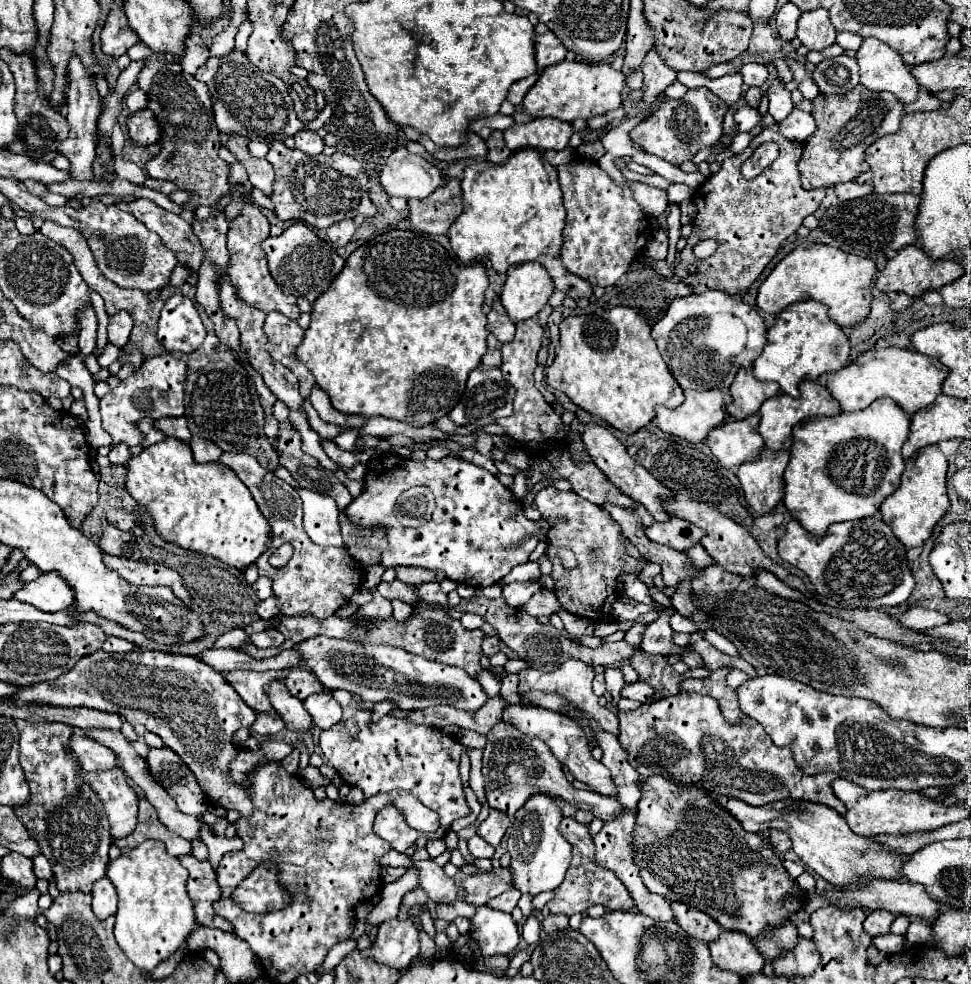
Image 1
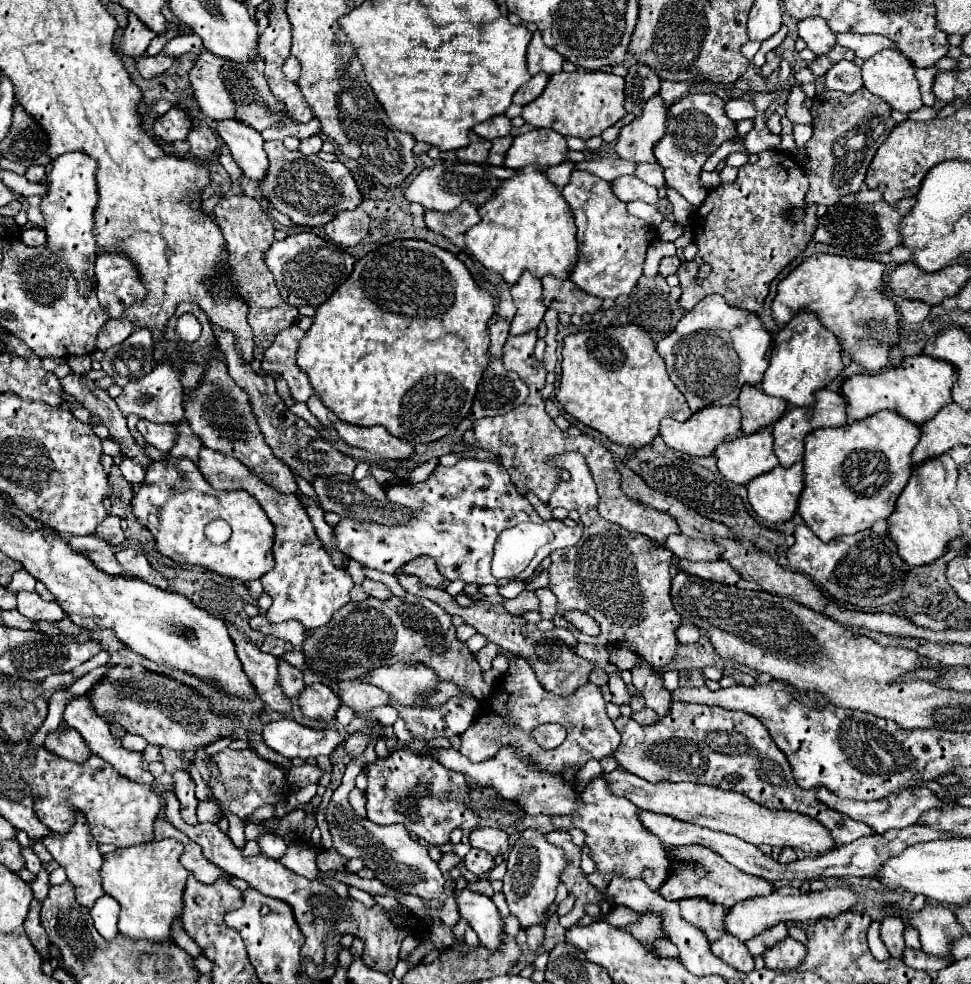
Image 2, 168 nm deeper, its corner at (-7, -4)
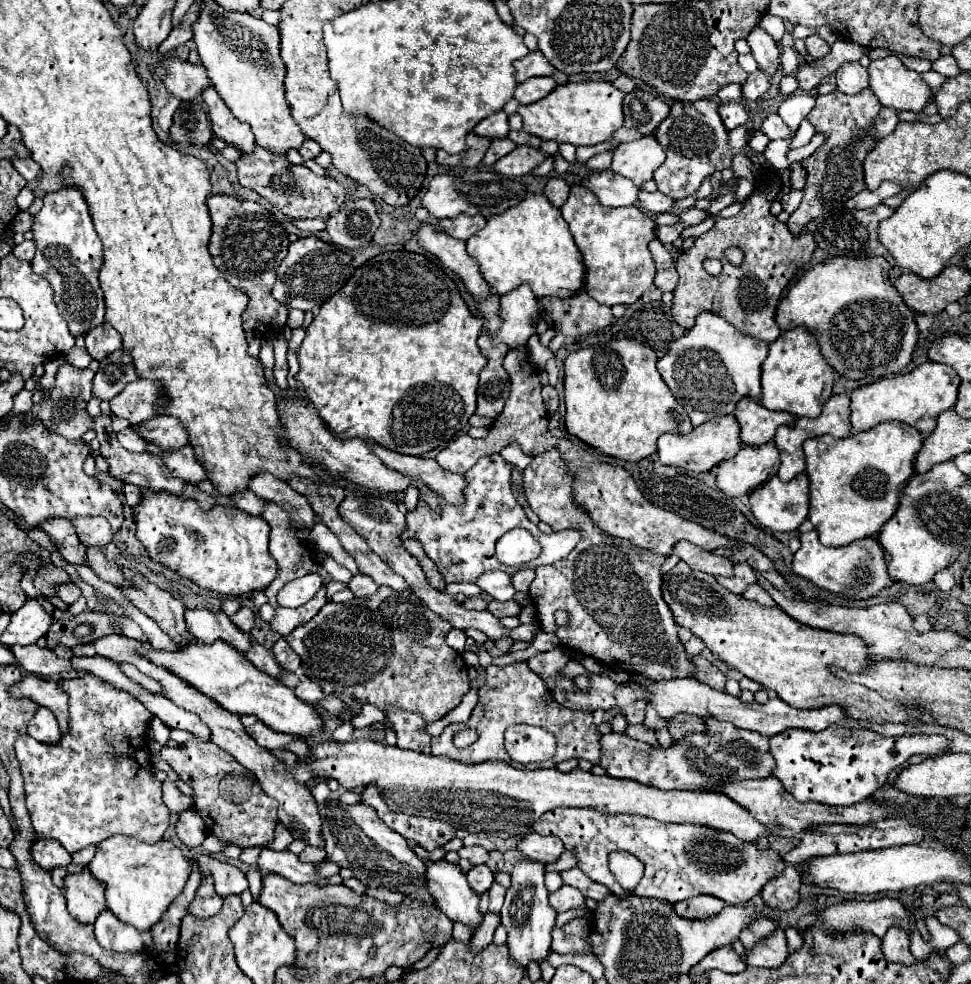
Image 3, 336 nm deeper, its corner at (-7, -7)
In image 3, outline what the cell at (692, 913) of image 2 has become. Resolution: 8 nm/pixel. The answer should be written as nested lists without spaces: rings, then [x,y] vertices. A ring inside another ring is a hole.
[[[700,895],[696,899],[684,899],[680,903],[674,903],[676,913],[684,919],[706,919],[718,915],[724,905],[726,903],[722,899],[716,899],[714,895]]]

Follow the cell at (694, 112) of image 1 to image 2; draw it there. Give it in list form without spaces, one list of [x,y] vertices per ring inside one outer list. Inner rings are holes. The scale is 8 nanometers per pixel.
[[[688,94],[674,102],[668,110],[666,134],[656,144],[654,154],[658,164],[664,168],[664,178],[670,188],[680,192],[695,208],[701,206],[708,190],[698,180],[704,162],[718,150],[718,146],[726,140],[736,138],[736,124],[724,112],[724,100],[716,94]]]

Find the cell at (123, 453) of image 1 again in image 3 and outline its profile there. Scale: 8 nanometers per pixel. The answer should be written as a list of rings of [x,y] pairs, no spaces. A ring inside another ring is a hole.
[[[130,483],[124,485],[124,501],[126,501],[130,507],[136,507],[136,505],[140,503],[140,497],[142,497],[142,491],[140,491],[136,485],[130,485]]]

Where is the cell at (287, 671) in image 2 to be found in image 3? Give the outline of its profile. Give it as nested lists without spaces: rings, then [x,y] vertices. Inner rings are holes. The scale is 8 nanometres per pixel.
[[[252,641],[252,655],[248,655],[248,661],[256,669],[260,669],[262,673],[266,673],[266,675],[270,675],[274,679],[282,677],[282,667],[276,663],[274,655],[266,647],[262,647],[260,643],[256,643],[256,641]]]

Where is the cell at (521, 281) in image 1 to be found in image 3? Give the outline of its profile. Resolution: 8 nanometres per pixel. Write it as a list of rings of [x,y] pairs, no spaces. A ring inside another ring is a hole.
[[[520,285],[508,295],[500,297],[500,317],[504,325],[492,337],[494,343],[506,343],[508,347],[526,345],[536,333],[538,299],[528,285]]]

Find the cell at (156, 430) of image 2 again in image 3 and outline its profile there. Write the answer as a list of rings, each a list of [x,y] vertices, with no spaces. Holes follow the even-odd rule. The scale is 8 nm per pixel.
[[[128,427],[128,429],[124,429],[122,433],[118,433],[118,441],[122,443],[124,449],[128,449],[128,451],[136,451],[136,453],[146,451],[146,447],[150,445],[146,439],[142,439],[142,437],[138,435],[136,427]]]

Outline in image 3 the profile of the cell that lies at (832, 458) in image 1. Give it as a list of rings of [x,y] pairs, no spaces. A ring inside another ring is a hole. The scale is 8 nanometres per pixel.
[[[886,421],[844,439],[832,435],[808,439],[804,443],[810,479],[808,519],[820,535],[820,543],[848,545],[880,531],[898,509],[900,493],[914,475],[914,459],[920,447],[920,431],[900,421]]]

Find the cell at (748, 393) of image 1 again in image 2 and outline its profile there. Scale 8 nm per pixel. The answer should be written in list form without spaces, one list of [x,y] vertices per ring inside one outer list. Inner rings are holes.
[[[744,384],[738,396],[738,408],[742,412],[742,434],[754,434],[760,428],[772,426],[788,410],[788,404],[766,396],[758,386]]]

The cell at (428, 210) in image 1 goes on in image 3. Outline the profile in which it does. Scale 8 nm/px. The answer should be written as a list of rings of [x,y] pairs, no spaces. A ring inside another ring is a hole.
[[[458,215],[458,217],[452,217],[452,219],[440,219],[438,221],[438,229],[442,229],[444,233],[448,233],[450,237],[456,237],[456,239],[468,239],[472,237],[476,231],[480,231],[482,227],[486,225],[486,217],[482,215]]]

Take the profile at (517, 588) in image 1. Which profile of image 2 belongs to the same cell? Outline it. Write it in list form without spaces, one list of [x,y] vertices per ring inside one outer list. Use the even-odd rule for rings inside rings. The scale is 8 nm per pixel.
[[[508,582],[508,584],[504,584],[504,586],[498,588],[500,596],[504,596],[504,598],[516,598],[524,590],[526,590],[524,582]]]

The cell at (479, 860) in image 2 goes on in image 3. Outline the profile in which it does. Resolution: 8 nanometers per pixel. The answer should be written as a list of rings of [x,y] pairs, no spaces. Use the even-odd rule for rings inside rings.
[[[474,865],[474,867],[466,873],[466,877],[468,877],[470,887],[472,887],[474,891],[478,891],[478,893],[488,891],[490,885],[492,885],[492,881],[494,881],[494,873],[492,873],[486,865]]]

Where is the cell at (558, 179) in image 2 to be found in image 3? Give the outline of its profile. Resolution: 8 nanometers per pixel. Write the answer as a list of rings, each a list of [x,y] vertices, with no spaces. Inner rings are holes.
[[[550,177],[548,183],[546,183],[546,187],[544,187],[544,195],[550,199],[550,203],[554,207],[562,207],[564,201],[566,201],[566,197],[568,197],[568,189],[570,189],[570,185],[564,179]]]

